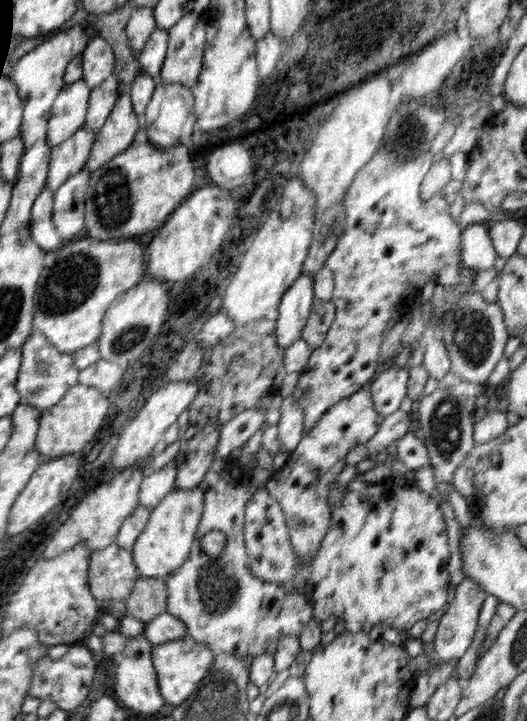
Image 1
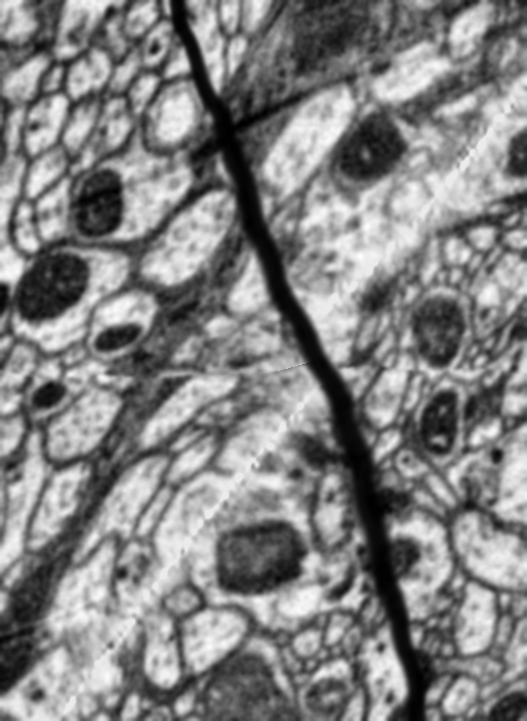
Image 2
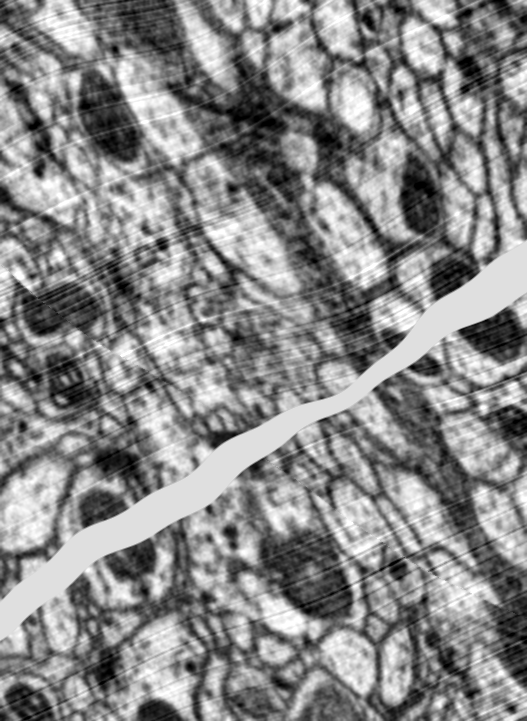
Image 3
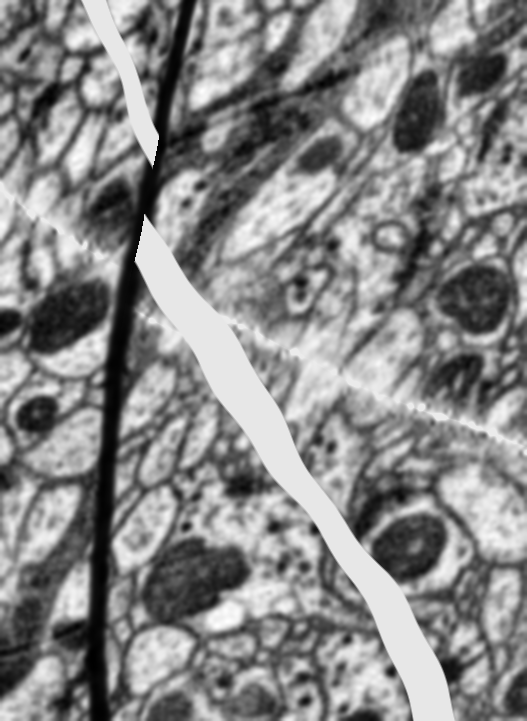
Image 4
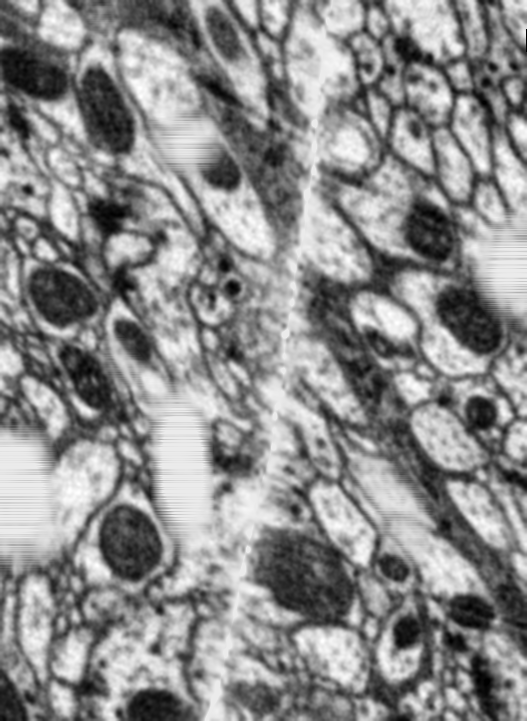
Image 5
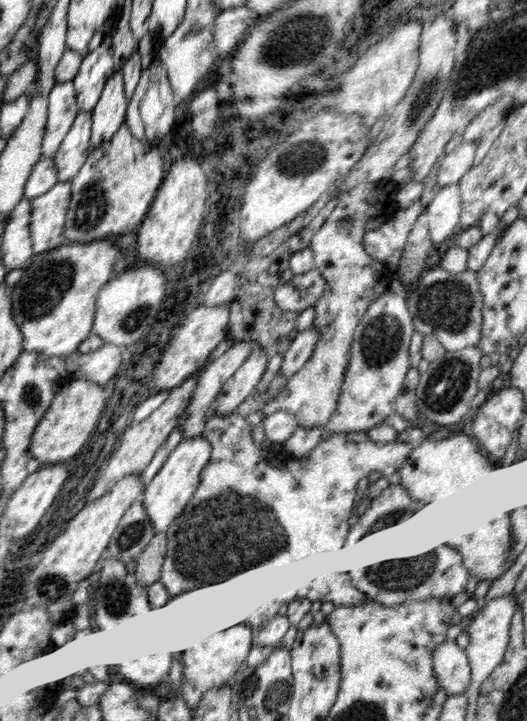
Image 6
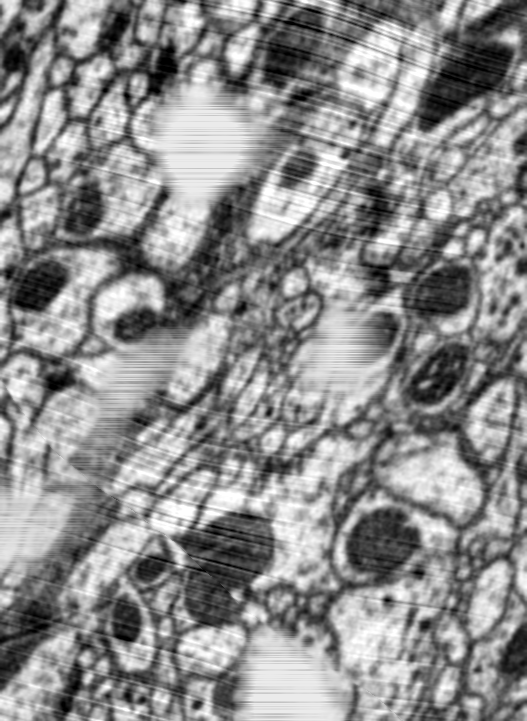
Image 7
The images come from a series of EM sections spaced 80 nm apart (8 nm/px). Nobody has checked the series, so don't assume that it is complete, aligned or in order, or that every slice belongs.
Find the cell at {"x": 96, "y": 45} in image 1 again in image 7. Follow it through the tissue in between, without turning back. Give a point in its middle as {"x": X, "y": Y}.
{"x": 95, "y": 75}

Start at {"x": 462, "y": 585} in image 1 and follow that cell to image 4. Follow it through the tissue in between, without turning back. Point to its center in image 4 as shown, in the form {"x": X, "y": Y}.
{"x": 502, "y": 601}

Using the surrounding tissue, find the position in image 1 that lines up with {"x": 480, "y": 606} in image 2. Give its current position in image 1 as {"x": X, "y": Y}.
{"x": 468, "y": 608}

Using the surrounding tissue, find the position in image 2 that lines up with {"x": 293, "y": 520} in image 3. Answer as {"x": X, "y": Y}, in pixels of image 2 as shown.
{"x": 285, "y": 507}

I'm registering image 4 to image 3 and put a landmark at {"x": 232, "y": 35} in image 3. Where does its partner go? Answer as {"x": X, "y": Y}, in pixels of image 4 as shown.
{"x": 308, "y": 9}

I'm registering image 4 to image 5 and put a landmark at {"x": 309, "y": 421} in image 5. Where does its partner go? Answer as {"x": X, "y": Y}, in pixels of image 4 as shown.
{"x": 174, "y": 428}

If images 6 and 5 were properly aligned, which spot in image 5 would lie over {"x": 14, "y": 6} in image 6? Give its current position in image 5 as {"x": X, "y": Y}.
{"x": 516, "y": 13}

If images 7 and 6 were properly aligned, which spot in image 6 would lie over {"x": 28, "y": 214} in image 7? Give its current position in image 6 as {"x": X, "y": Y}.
{"x": 35, "y": 217}

